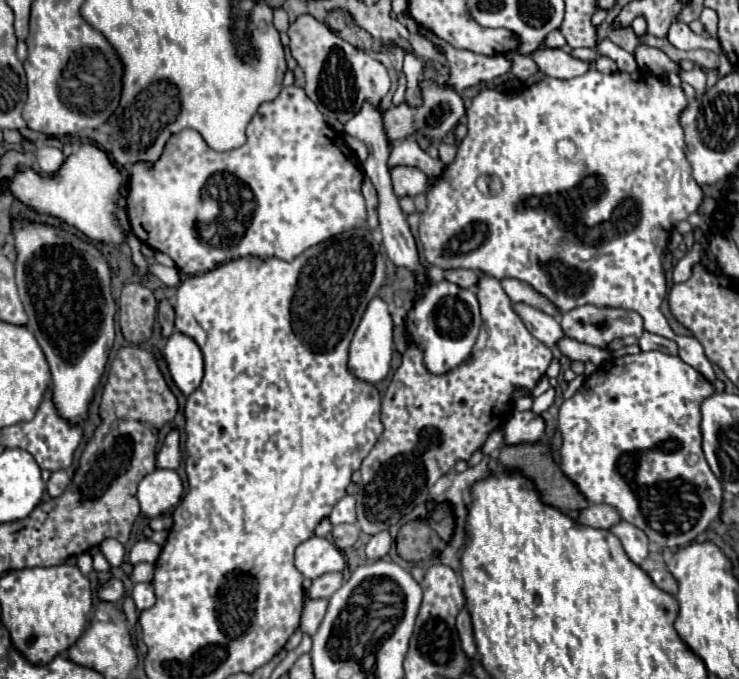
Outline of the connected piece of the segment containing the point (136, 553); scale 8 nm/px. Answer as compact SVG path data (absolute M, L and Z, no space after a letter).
M144 539L144 541L138 541L132 549L130 549L130 563L136 565L136 563L154 563L160 555L162 547L156 545L154 541L150 539Z

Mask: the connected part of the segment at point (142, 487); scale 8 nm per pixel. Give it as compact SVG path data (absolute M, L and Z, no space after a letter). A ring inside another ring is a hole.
M156 469L140 481L136 497L140 501L142 515L154 519L178 505L182 497L182 481L176 471Z

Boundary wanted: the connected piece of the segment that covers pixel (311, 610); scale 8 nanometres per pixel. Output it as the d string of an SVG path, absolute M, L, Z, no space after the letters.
M304 607L304 613L302 613L302 621L300 621L300 629L304 633L310 633L314 635L318 625L322 623L324 619L324 613L326 613L326 607Z

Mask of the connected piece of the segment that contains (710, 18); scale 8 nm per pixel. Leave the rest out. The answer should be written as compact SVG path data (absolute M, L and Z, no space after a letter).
M704 9L702 15L700 15L700 21L702 21L704 29L706 29L706 37L716 39L716 25L718 25L716 11L712 11L712 9Z

